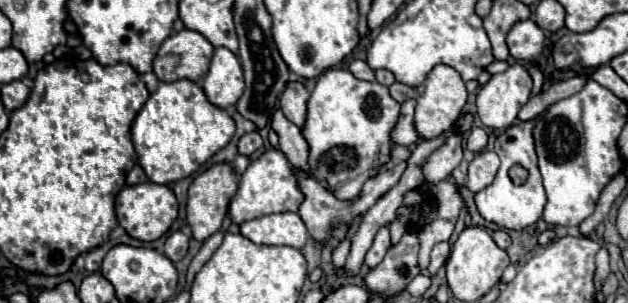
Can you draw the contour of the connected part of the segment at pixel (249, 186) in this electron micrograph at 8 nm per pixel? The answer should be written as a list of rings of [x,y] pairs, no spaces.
[[[272,148],[272,150],[266,150],[256,162],[252,162],[242,174],[238,192],[230,202],[230,216],[236,224],[242,224],[246,220],[254,220],[264,214],[298,212],[298,206],[302,200],[304,200],[304,194],[300,194],[294,168],[290,166],[288,158],[280,150]]]

